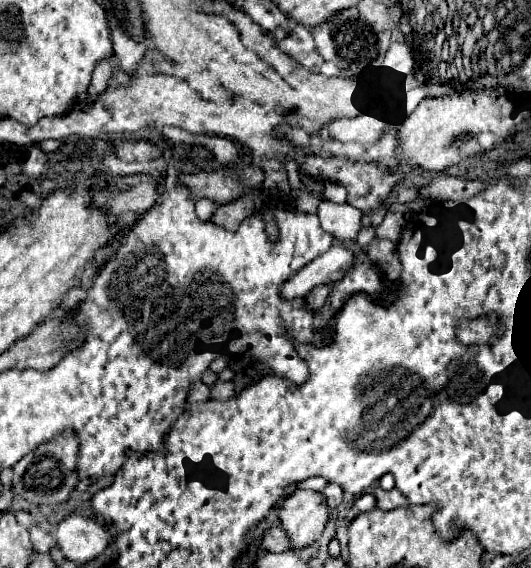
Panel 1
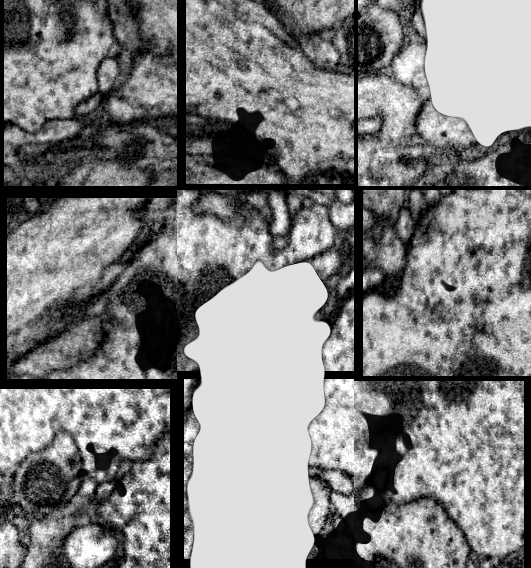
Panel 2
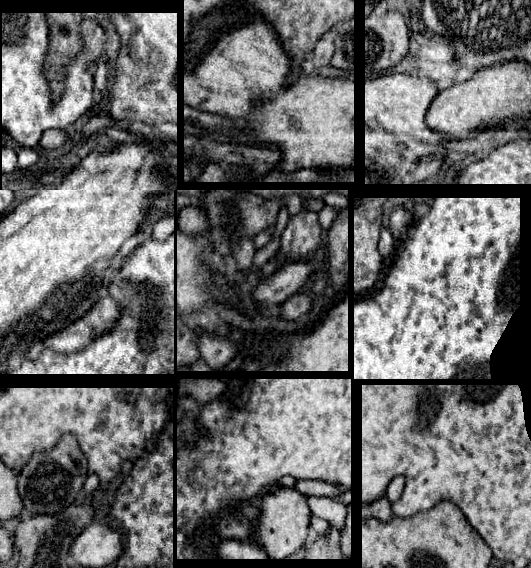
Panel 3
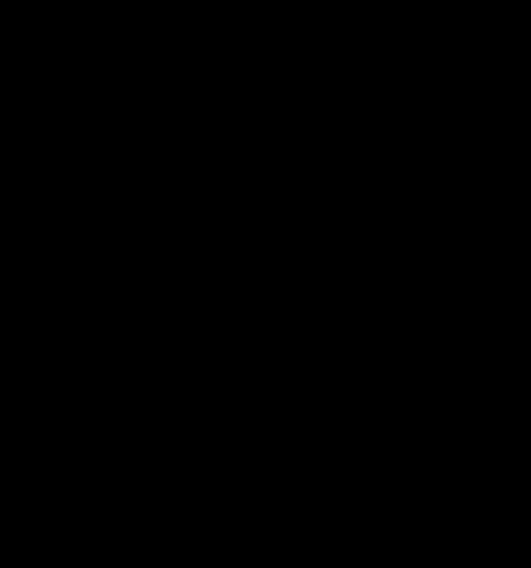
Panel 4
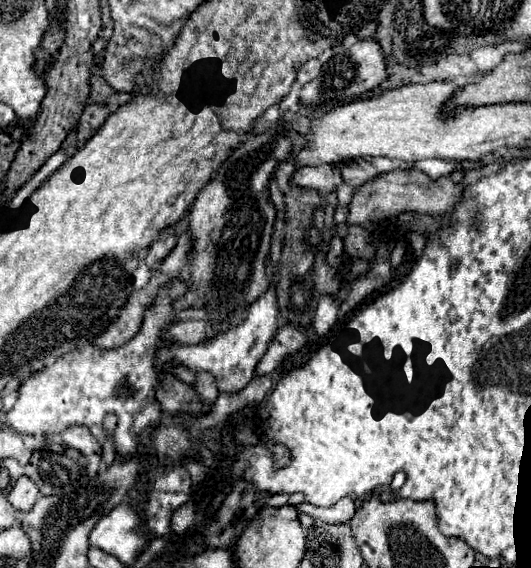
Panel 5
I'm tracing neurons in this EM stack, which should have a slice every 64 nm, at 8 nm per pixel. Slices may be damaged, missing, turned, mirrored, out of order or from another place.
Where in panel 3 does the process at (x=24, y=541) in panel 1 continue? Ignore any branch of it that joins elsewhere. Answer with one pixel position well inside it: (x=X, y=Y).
(x=0, y=547)

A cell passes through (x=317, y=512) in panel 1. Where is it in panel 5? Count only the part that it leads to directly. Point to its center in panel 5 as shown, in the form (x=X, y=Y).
(x=270, y=552)

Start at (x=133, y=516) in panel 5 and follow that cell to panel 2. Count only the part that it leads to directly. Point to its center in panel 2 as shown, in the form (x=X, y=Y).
(x=86, y=548)

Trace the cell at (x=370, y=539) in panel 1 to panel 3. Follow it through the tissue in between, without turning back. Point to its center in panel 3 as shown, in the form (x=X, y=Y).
(x=423, y=566)

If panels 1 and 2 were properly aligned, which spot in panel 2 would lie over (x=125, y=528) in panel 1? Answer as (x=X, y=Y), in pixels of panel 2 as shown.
(x=123, y=537)

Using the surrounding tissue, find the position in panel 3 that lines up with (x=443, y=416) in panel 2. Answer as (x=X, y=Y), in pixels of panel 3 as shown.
(x=462, y=422)

